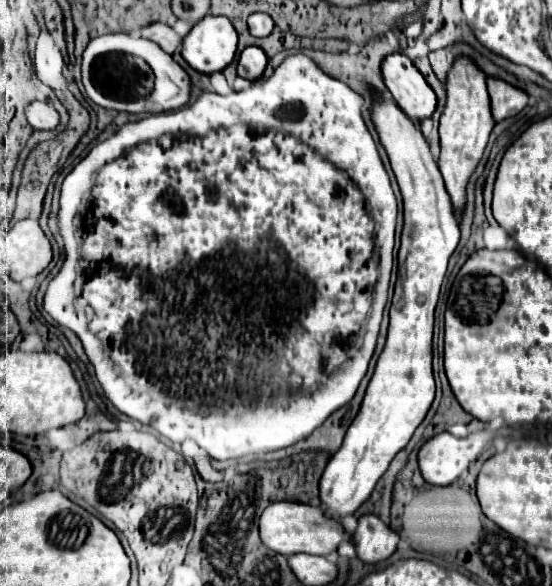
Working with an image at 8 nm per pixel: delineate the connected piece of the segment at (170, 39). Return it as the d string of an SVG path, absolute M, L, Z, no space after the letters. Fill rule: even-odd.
M151 23L147 27L141 27L139 35L145 37L145 39L151 39L153 43L157 43L169 55L177 49L177 45L181 41L179 35L169 25L165 25L165 23Z

